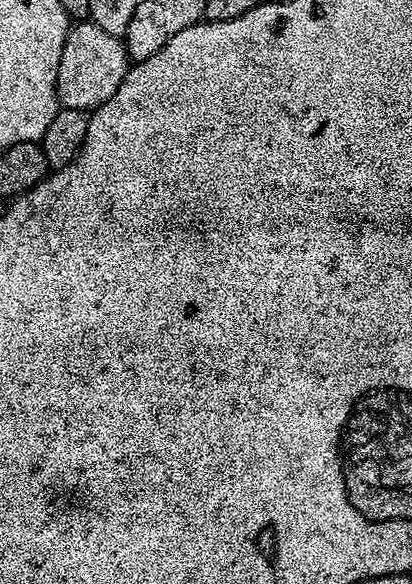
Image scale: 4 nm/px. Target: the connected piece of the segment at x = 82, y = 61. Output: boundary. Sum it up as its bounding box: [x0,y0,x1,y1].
[57,21,131,113]

